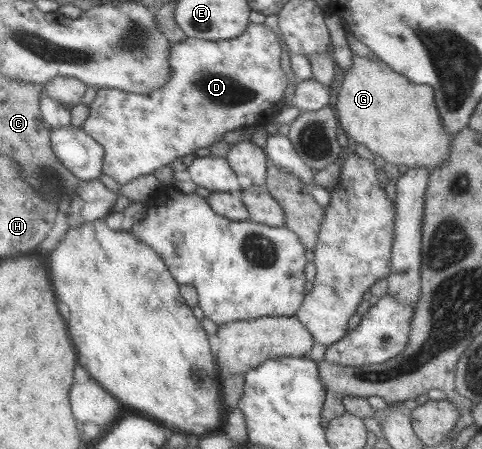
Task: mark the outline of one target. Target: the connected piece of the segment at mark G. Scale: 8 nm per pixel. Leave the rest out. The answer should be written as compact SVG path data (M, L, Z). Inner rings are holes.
M353 52L352 65L344 73L335 110L339 126L347 136L366 146L372 154L382 156L387 163L405 164L408 168L428 167L432 170L447 159L454 134L449 134L443 127L433 88L429 84L414 84L380 59L369 59Z

